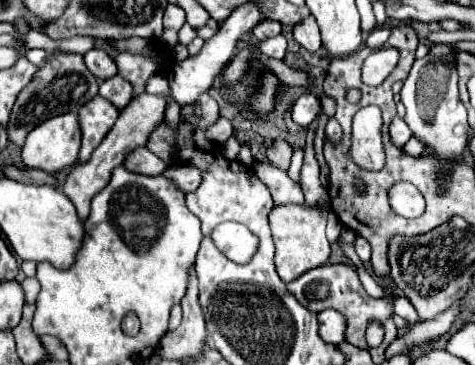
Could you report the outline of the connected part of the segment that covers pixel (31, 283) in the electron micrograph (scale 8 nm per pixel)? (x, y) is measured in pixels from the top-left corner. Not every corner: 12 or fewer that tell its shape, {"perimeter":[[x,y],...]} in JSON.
{"perimeter":[[27,277],[21,285],[25,301],[35,303],[39,281]]}

